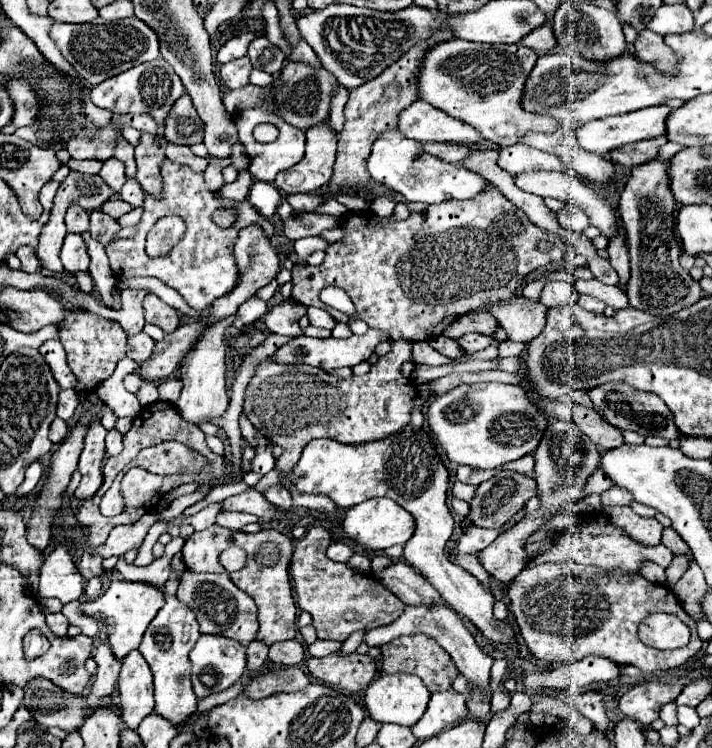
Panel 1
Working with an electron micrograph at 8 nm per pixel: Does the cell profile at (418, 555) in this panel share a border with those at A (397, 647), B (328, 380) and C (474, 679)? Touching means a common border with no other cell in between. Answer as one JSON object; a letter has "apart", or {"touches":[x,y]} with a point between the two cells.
{"A":"apart","B":{"touches":[343,443]},"C":{"touches":[452,607]}}

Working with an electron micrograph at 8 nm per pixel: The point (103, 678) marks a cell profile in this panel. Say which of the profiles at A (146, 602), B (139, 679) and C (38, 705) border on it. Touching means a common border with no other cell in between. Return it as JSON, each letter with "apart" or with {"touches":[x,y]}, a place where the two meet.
{"A":{"touches":[111,650]},"B":{"touches":[118,675]},"C":{"touches":[87,702]}}

